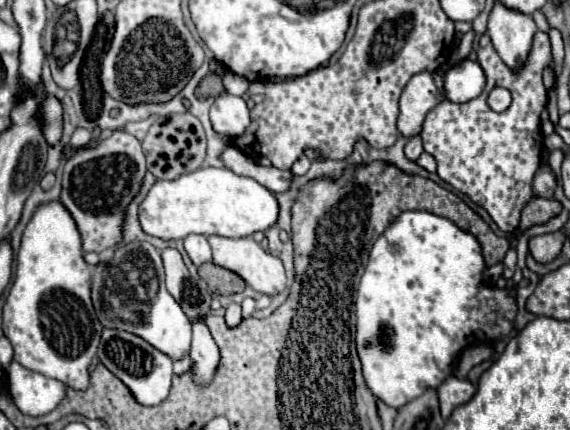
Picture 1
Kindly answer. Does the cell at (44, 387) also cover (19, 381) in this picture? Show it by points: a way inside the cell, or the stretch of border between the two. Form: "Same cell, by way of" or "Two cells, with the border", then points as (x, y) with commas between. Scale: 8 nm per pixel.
Same cell, by way of (33, 399)

